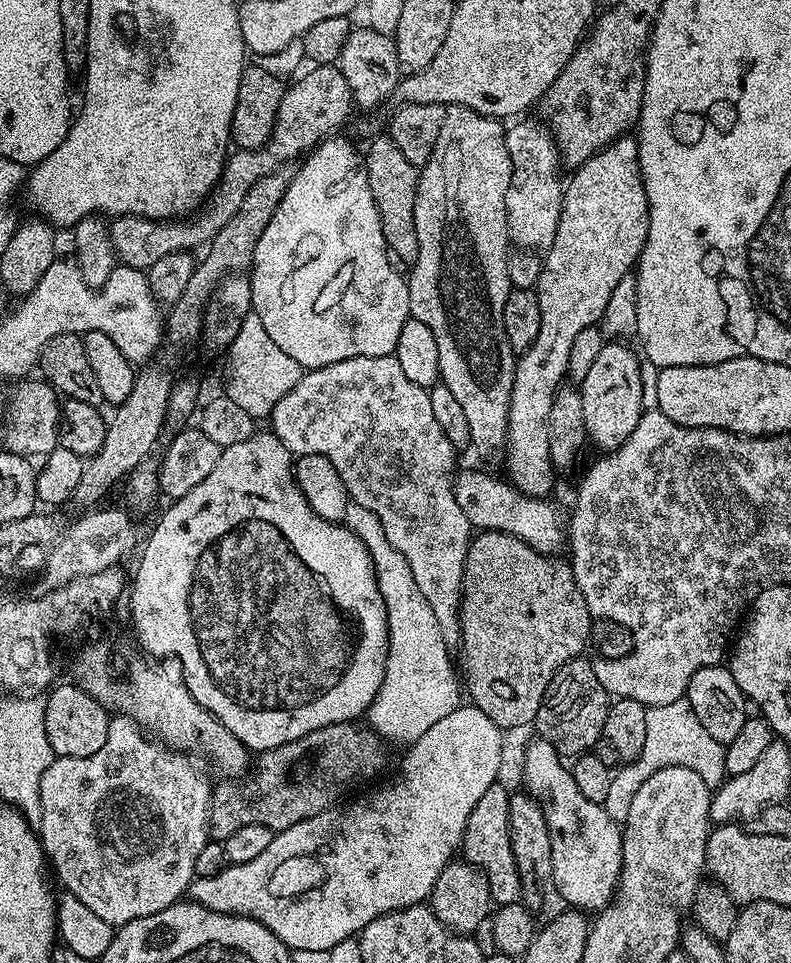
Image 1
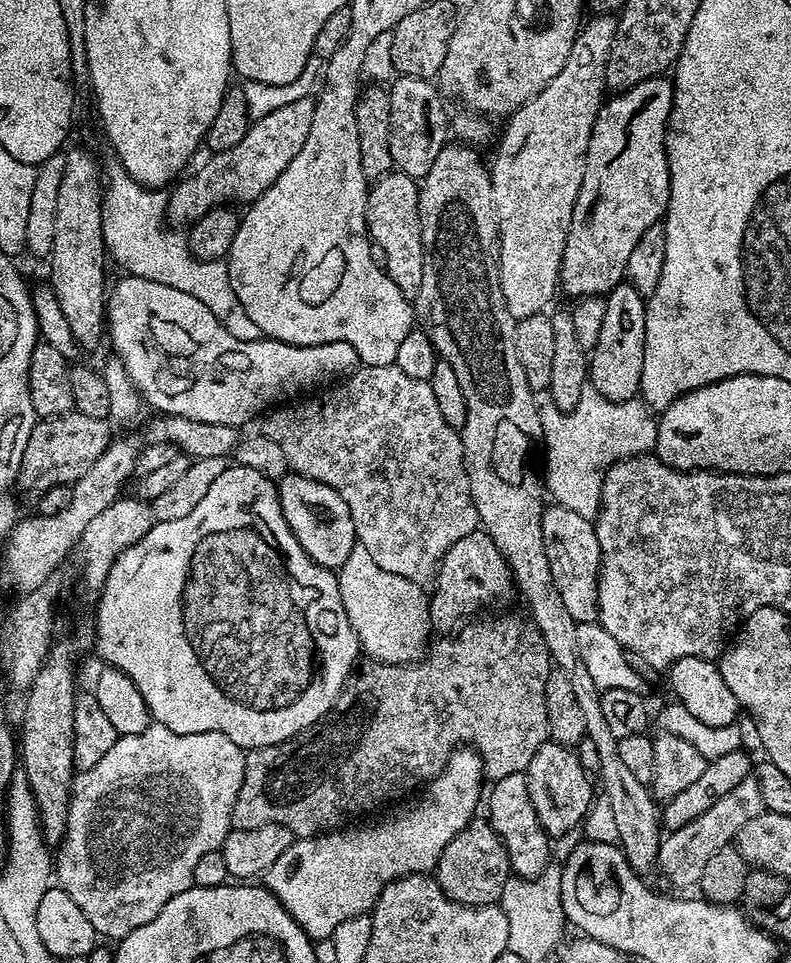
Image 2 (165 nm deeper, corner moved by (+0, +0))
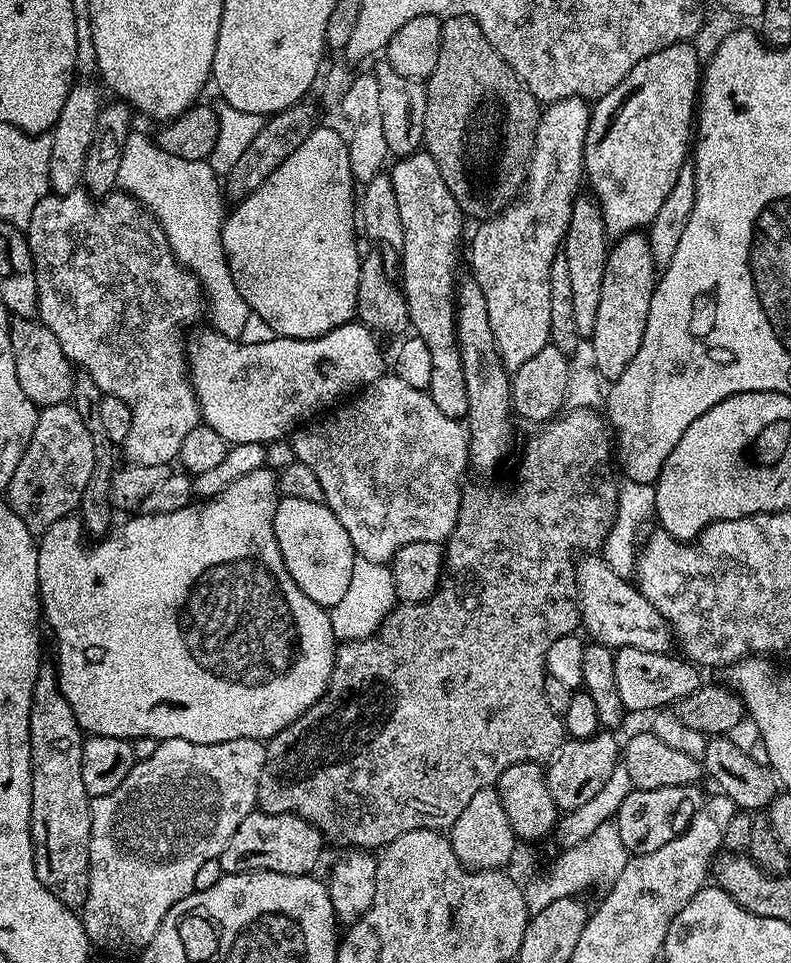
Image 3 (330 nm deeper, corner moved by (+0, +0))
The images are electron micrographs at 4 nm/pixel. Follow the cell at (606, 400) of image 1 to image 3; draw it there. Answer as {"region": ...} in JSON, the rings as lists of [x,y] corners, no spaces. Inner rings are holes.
{"region":[[[643,231],[628,232],[609,247],[606,270],[602,274],[598,319],[594,321],[594,334],[590,337],[591,363],[605,381],[618,379],[626,366],[634,362],[634,354],[638,354],[638,346],[642,346],[642,334],[650,314],[650,298],[656,289],[657,279],[654,254],[650,254],[650,242]]]}

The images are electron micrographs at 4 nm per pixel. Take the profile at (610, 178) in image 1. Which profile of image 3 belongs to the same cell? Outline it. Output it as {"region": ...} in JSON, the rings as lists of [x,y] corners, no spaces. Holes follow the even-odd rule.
{"region":[[[688,42],[671,44],[642,58],[642,62],[610,90],[610,94],[591,105],[584,143],[584,174],[587,183],[592,183],[590,192],[602,210],[604,230],[609,237],[619,238],[628,232],[647,229],[662,202],[666,202],[670,190],[674,190],[678,174],[686,167],[702,79],[702,56],[700,60],[692,47]]]}

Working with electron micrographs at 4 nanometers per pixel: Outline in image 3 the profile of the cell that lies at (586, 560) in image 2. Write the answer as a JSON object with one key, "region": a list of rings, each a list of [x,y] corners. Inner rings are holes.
{"region":[[[588,554],[576,566],[576,585],[580,595],[580,619],[583,631],[592,635],[597,644],[607,644],[609,648],[637,648],[649,652],[671,653],[674,648],[672,628],[654,610],[640,589],[631,579],[614,574],[614,570],[604,561],[603,555]]]}

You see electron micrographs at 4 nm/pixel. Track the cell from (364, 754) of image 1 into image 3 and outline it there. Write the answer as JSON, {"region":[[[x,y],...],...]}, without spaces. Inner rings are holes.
{"region":[[[575,408],[565,411],[541,428],[544,429],[537,436],[525,442],[512,484],[476,484],[473,488],[465,487],[461,491],[456,525],[444,549],[444,575],[440,578],[440,587],[435,594],[429,600],[417,604],[401,603],[393,608],[374,635],[361,640],[343,641],[336,649],[332,683],[328,685],[323,698],[310,706],[310,710],[306,710],[306,714],[302,714],[293,724],[267,741],[262,778],[258,778],[256,795],[259,811],[294,814],[316,827],[329,845],[348,844],[344,846],[380,850],[384,845],[394,842],[394,838],[419,828],[451,829],[452,824],[458,822],[458,814],[466,810],[470,798],[474,798],[478,790],[493,787],[502,770],[518,762],[548,762],[560,751],[566,739],[564,721],[561,713],[550,710],[544,689],[548,651],[554,642],[558,642],[558,638],[573,635],[581,627],[580,595],[576,585],[576,547],[596,550],[603,545],[616,520],[620,484],[616,480],[617,469],[614,467],[614,436],[607,419],[597,409]]]}

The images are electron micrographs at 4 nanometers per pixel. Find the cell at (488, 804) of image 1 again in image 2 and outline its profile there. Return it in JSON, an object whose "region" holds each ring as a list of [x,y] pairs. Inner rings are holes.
{"region":[[[522,772],[506,774],[506,778],[495,781],[491,787],[486,792],[486,819],[494,826],[498,838],[502,838],[513,873],[522,879],[534,880],[548,868],[553,858],[548,845],[550,838],[538,822],[538,814],[534,814],[534,802],[530,802],[528,777]]]}

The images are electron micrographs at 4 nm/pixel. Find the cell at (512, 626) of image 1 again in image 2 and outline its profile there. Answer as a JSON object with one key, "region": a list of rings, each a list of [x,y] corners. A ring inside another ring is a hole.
{"region":[[[483,530],[466,534],[458,538],[458,542],[450,546],[450,550],[446,550],[437,567],[436,578],[428,596],[428,619],[431,627],[435,631],[437,628],[440,631],[437,633],[440,634],[451,633],[457,626],[475,617],[479,608],[484,608],[511,592],[514,592],[512,572],[498,546],[494,546],[494,542]]]}

